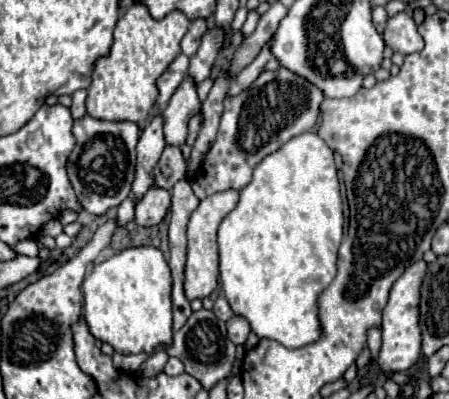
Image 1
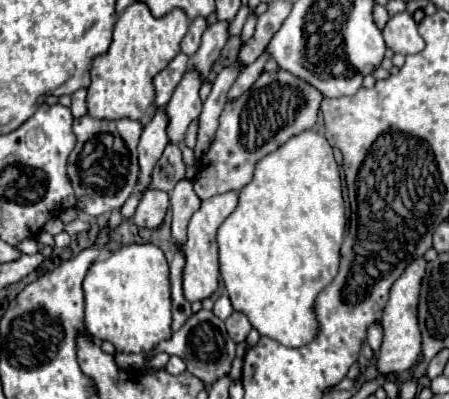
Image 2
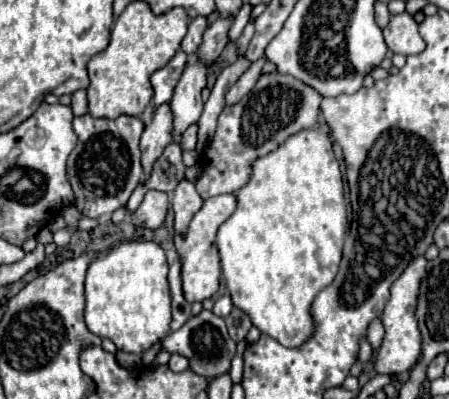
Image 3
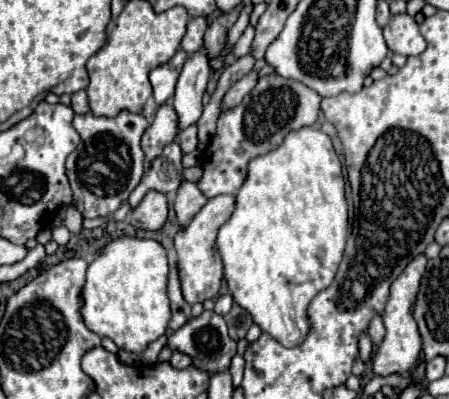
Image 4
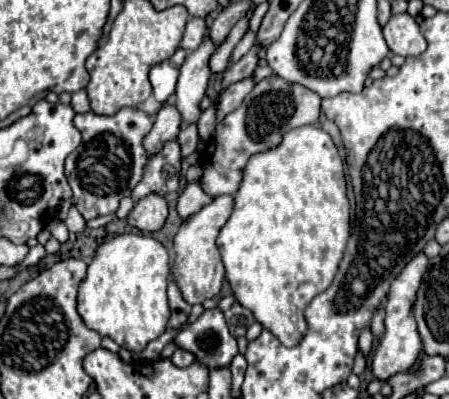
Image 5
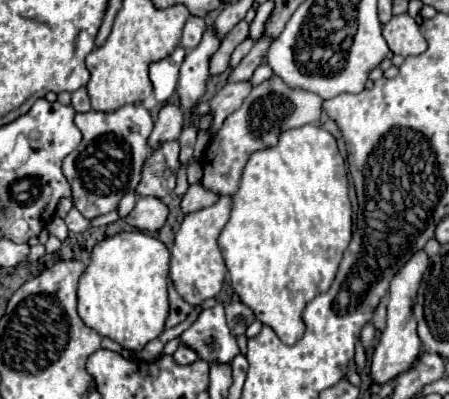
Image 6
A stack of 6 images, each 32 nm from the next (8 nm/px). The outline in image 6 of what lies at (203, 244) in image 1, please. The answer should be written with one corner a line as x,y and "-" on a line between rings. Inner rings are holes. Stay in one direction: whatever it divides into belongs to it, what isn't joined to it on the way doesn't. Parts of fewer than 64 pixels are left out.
220,196
216,204
186,214
176,232
170,260
170,280
178,290
178,294
192,306
202,304
206,298
214,298
222,290
226,276
226,262
218,248
218,236
230,218
230,206
232,206
230,198

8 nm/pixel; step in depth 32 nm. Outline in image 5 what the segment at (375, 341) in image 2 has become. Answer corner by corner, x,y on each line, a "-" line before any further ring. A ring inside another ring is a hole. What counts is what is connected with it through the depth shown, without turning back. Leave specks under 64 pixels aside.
378,308
374,312
374,318
372,318
370,326
372,326
372,332
374,332
376,338
380,338
384,334
384,308

